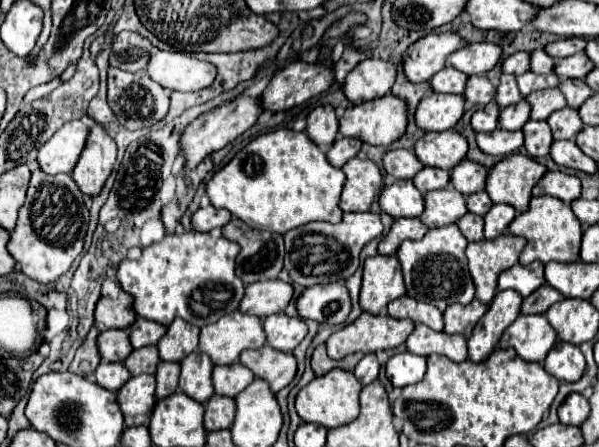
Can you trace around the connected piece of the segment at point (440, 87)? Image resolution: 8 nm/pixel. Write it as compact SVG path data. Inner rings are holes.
M444 67L442 71L438 71L438 75L432 77L430 85L436 93L462 93L466 87L466 79L468 75L460 73L454 67Z

